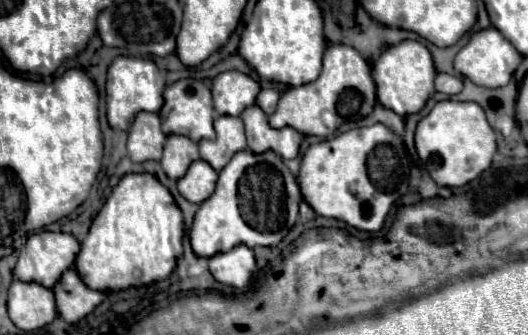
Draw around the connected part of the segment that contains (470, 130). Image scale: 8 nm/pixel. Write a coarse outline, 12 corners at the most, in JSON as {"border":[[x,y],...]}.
{"border":[[438,101],[416,151],[438,187],[486,171],[496,133],[474,101]]}

